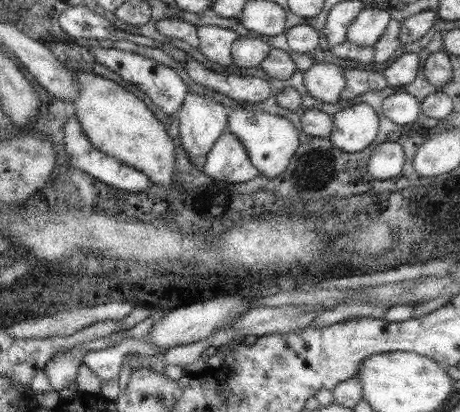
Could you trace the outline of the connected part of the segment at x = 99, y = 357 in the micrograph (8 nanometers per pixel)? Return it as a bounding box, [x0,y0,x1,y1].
[83,339,156,385]

